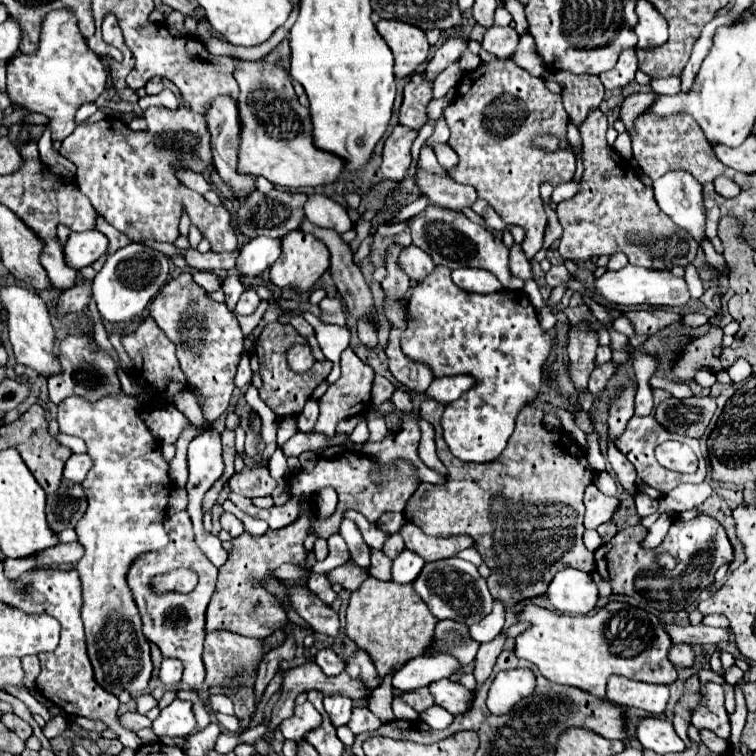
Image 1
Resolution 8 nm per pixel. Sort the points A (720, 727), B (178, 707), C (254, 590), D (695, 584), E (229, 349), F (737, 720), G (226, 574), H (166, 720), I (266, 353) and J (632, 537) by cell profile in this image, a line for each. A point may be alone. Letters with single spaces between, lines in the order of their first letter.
A
B H
C G
D J
E
F
I

